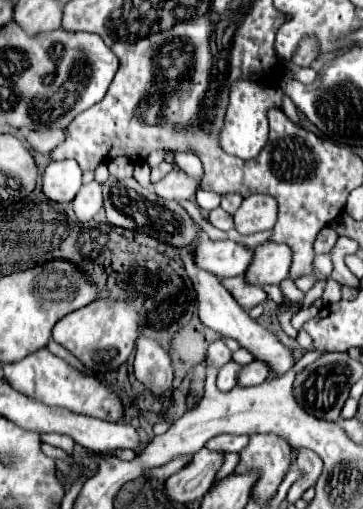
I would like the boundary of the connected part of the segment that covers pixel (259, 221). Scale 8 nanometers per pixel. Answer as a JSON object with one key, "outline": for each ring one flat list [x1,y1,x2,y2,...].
{"outline":[[254,193,246,197,238,211,234,213,236,231,242,235,250,235,272,229,276,223,276,213,278,213,276,201,270,195]]}

